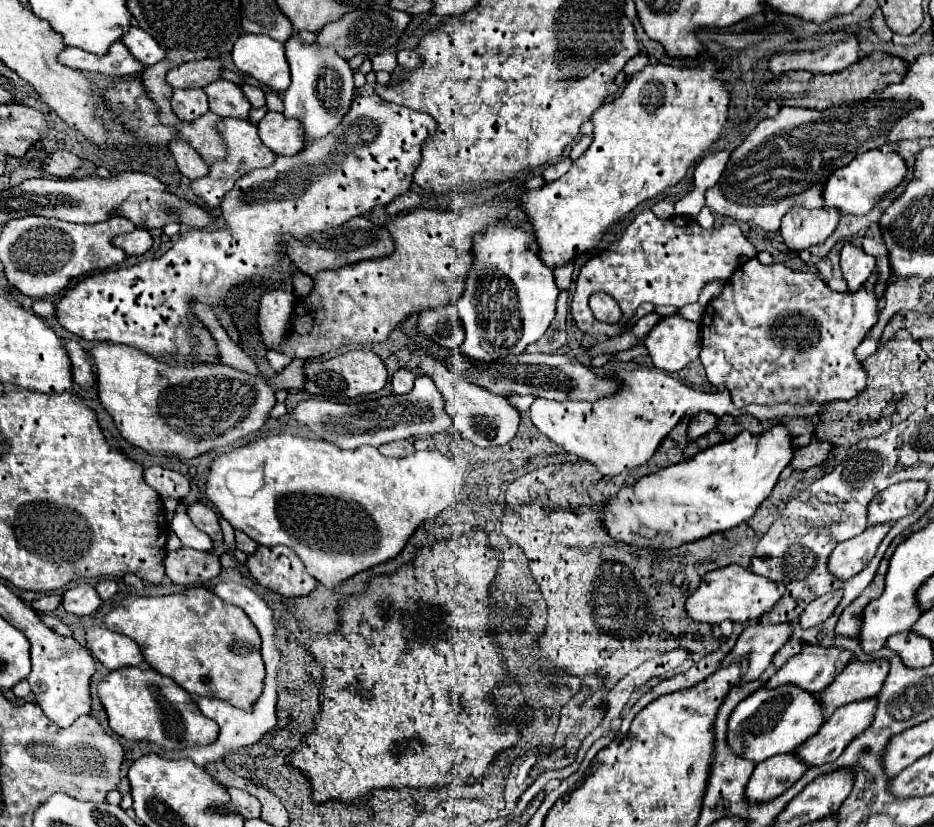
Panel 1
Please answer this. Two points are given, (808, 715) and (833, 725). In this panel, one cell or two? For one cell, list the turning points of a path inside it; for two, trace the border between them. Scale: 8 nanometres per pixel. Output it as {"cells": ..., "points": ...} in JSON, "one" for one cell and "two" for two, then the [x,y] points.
{"cells":"two","points":[[793,753],[802,742],[818,733],[826,716]]}

